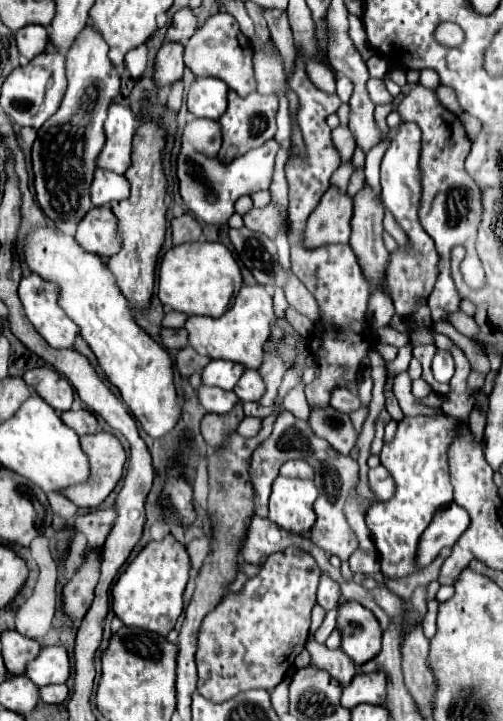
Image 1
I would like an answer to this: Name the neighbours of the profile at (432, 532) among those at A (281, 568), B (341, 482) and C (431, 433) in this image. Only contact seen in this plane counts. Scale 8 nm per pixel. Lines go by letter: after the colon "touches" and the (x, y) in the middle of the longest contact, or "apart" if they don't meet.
A: apart
B: apart
C: touches (422, 533)

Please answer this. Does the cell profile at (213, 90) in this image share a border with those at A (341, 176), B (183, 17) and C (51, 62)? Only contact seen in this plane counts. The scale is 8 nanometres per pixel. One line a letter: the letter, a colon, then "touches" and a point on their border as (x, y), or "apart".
A: apart
B: apart
C: apart

